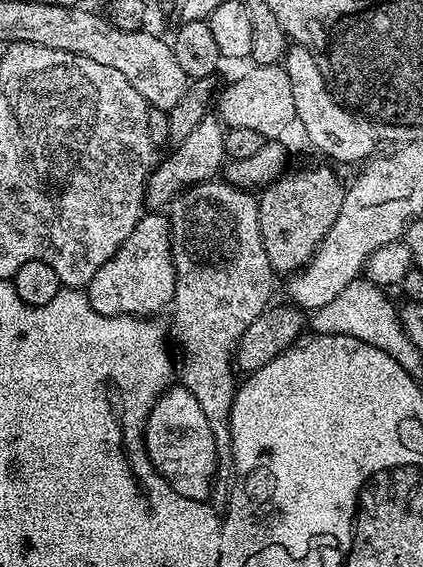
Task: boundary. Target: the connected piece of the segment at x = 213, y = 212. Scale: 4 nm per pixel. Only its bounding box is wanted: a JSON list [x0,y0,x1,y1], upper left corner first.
[168,181,276,511]

